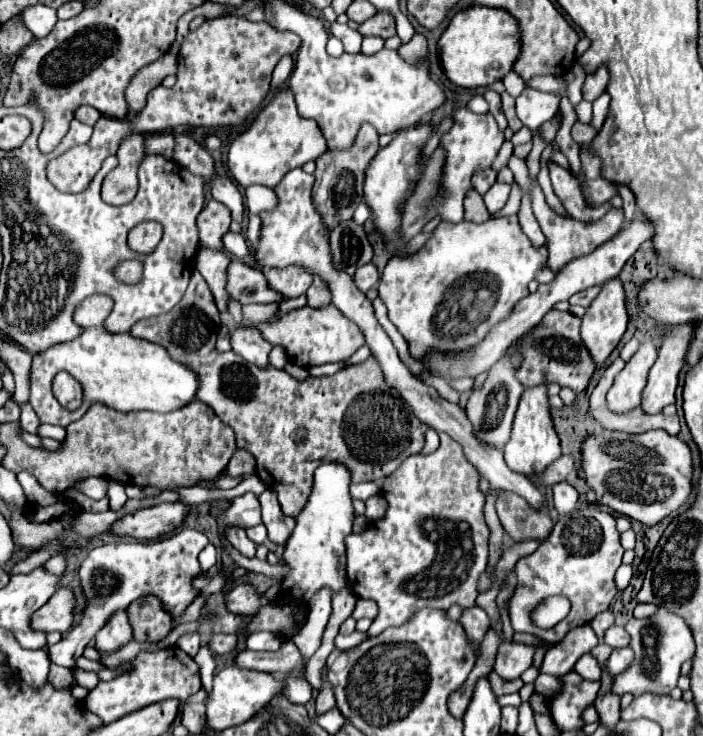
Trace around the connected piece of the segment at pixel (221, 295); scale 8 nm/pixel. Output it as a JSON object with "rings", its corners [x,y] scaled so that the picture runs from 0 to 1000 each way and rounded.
{"rings":[[[284,338],[284,344],[279,346],[279,365],[293,379],[313,423],[321,423],[321,412],[324,412],[324,398],[319,395],[319,376],[321,376],[324,357],[327,349],[319,341]]]}

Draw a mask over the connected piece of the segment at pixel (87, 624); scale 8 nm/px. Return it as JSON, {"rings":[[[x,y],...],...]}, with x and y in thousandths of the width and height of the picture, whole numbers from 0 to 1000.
{"rings":[[[262,719],[230,735],[154,738],[131,746],[114,770],[114,789],[119,808],[125,814],[125,825],[119,830],[117,844],[108,852],[102,852],[85,874],[68,879],[71,898],[105,909],[108,895],[118,889],[119,879],[134,868],[142,849],[148,849],[148,844],[154,844],[159,833],[182,827],[182,822],[202,808],[222,808],[230,817],[233,827],[245,833],[245,838],[259,836],[259,830],[282,808],[273,800],[273,784],[284,779],[282,751],[293,740],[296,732],[290,724],[276,719]]]}

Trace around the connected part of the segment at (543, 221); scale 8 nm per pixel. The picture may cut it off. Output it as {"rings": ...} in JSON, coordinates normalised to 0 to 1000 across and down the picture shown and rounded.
{"rings":[[[728,211],[725,219],[723,219],[723,227],[725,227],[725,232],[731,235],[731,246],[734,246],[734,249],[743,254],[743,260],[748,260],[748,262],[754,265],[754,270],[757,270],[757,287],[760,287],[760,292],[762,292],[762,298],[765,298],[765,303],[768,303],[768,308],[771,308],[771,314],[774,314],[774,319],[777,319],[777,325],[780,325],[780,365],[782,365],[782,368],[794,371],[794,368],[797,368],[802,360],[808,360],[811,355],[842,344],[851,333],[868,327],[868,325],[888,308],[888,287],[885,287],[885,284],[873,284],[873,281],[871,281],[856,298],[839,300],[839,303],[822,300],[822,298],[817,298],[814,292],[797,292],[797,289],[791,289],[791,287],[774,273],[771,257],[768,257],[768,254],[762,251],[762,246],[754,240],[751,227],[748,227],[748,219],[743,219],[743,216],[737,216],[734,211]]]}

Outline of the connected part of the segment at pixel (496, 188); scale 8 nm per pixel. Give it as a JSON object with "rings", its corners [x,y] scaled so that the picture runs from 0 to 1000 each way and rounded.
{"rings":[[[703,249],[691,265],[688,265],[688,276],[694,281],[697,289],[706,289],[708,284],[714,284],[723,273],[723,262],[725,262],[725,251],[717,251],[717,249]]]}

